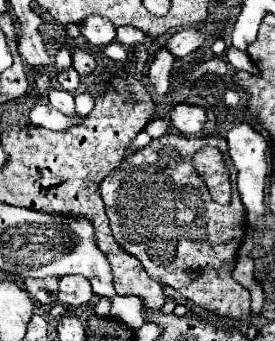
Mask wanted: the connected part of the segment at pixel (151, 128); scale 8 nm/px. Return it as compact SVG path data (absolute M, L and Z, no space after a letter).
M163 118L155 119L150 121L144 128L144 130L152 137L152 139L162 137L167 133L170 133L170 128L172 124L165 121Z

